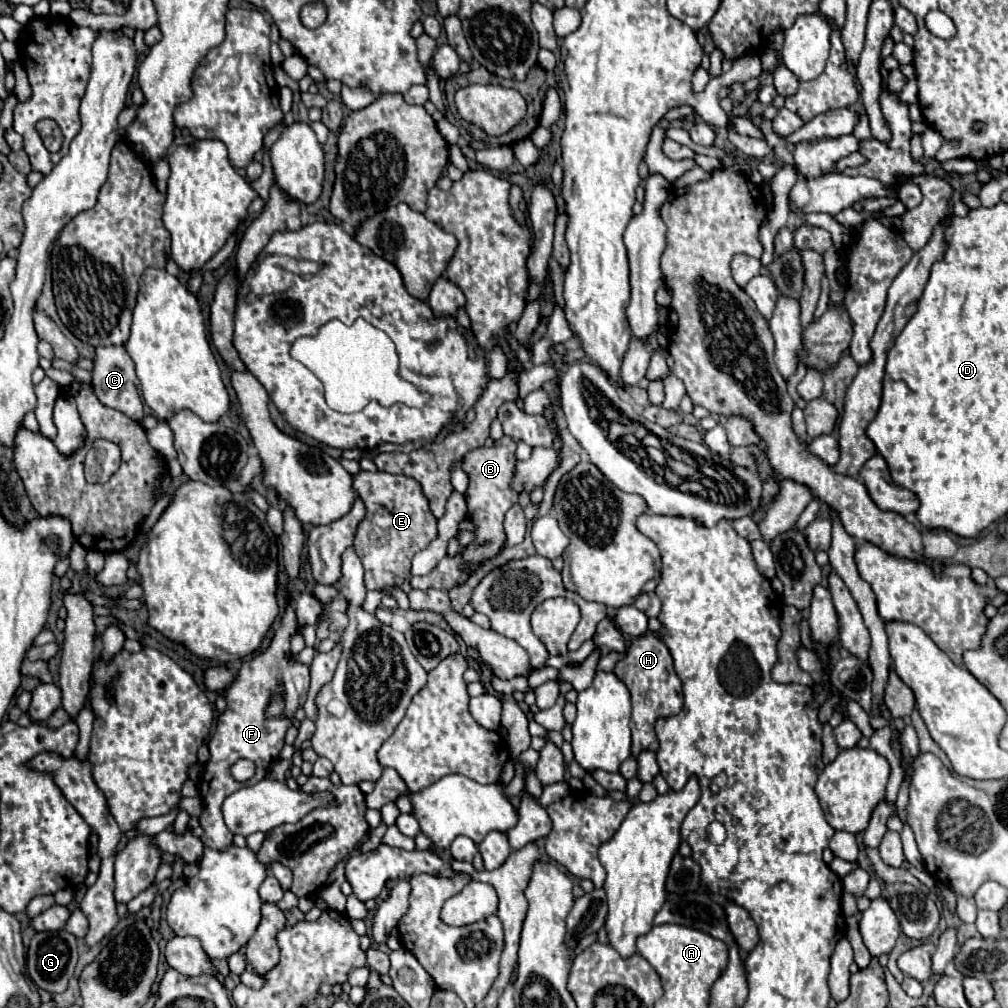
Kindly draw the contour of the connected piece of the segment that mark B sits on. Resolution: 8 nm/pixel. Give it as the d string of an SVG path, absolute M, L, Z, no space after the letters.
M501 437L493 447L477 447L469 451L463 459L463 471L469 475L469 489L465 493L465 501L471 513L471 521L477 525L475 541L467 545L461 553L467 557L467 563L479 565L483 559L495 557L505 541L503 517L511 505L517 503L517 493L511 489L511 469L515 469L515 449L517 443L511 437Z

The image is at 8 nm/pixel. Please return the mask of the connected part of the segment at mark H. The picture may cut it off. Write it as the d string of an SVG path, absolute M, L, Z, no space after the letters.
M645 633L637 637L629 649L625 651L625 657L617 661L613 673L627 685L631 693L633 703L633 717L631 717L631 733L633 733L633 747L631 753L639 755L641 751L657 751L659 741L655 733L655 723L661 717L677 715L683 709L683 691L681 681L673 669L673 659L665 643L653 635Z

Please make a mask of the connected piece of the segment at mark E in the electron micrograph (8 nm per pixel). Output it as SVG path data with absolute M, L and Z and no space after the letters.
M359 471L357 475L353 475L353 489L363 499L365 509L367 509L365 517L357 525L355 541L353 541L355 553L365 567L365 587L377 589L377 591L385 591L387 587L399 587L409 577L413 555L423 551L437 537L437 519L429 511L427 499L421 493L421 485L411 477L391 475L385 471L375 471L375 473Z

